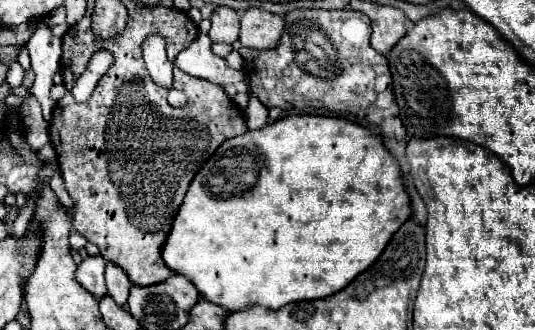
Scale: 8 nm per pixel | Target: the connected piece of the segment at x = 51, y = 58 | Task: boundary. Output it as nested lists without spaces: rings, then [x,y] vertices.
[[[45,24],[37,26],[31,40],[25,44],[31,56],[31,70],[35,72],[35,82],[31,86],[31,94],[41,102],[43,106],[43,118],[49,122],[53,114],[55,102],[51,100],[49,92],[53,88],[53,74],[59,70],[61,62],[61,48],[63,40],[57,38]]]

